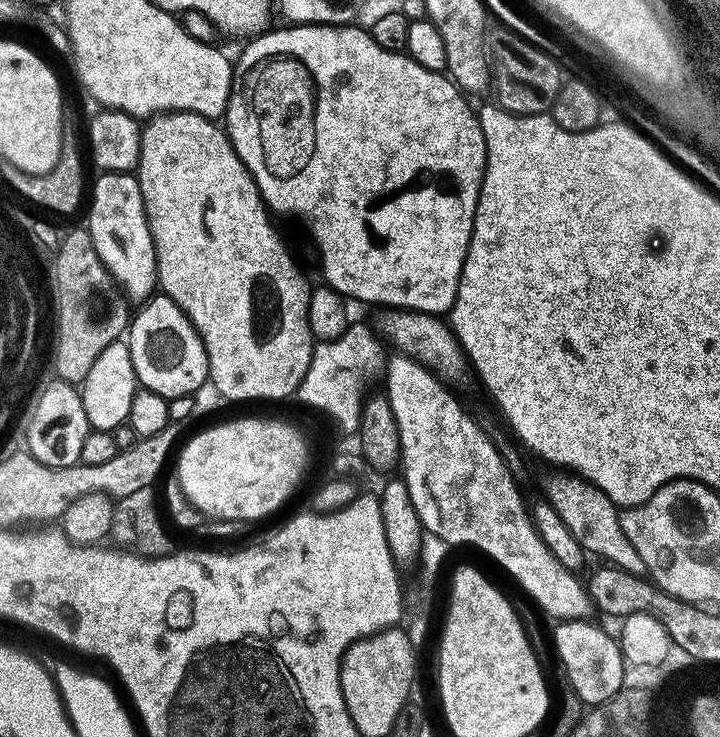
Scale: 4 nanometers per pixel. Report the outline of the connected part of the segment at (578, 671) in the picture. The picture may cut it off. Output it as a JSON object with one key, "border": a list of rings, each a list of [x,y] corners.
{"border":[[[588,620],[562,622],[556,626],[558,628],[554,634],[556,650],[566,670],[570,682],[569,687],[571,691],[576,692],[582,698],[585,707],[588,708],[595,708],[609,703],[613,696],[625,687],[626,681],[624,681],[624,678],[626,676],[626,670],[628,671],[628,664],[624,659],[619,641],[615,637],[613,639],[606,631],[592,623]]]}

